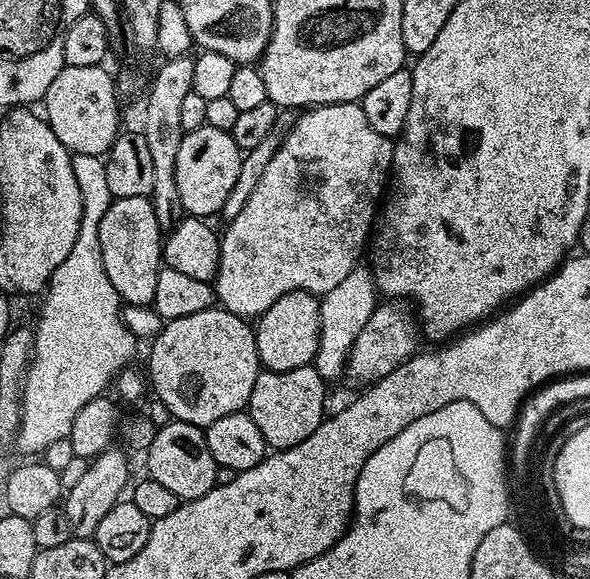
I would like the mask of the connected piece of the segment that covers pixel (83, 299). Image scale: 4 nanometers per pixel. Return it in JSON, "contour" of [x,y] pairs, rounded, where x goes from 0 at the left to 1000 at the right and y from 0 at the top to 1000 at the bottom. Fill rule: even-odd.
{"contour":[[[124,266],[122,297],[129,301],[129,321],[136,321],[139,337],[139,375],[136,377],[136,404],[115,437],[115,446],[95,459],[85,489],[76,499],[78,520],[71,525],[71,541],[64,546],[64,560],[56,561],[58,611],[51,637],[44,642],[44,658],[37,668],[37,722],[27,751],[27,765],[37,781],[76,782],[88,763],[114,758],[122,743],[122,729],[149,694],[175,682],[180,668],[195,661],[197,651],[208,636],[222,627],[227,615],[231,584],[207,547],[210,525],[190,487],[183,484],[171,444],[168,411],[169,383],[193,347],[190,328],[183,328],[183,301],[175,271],[156,266]]]}

